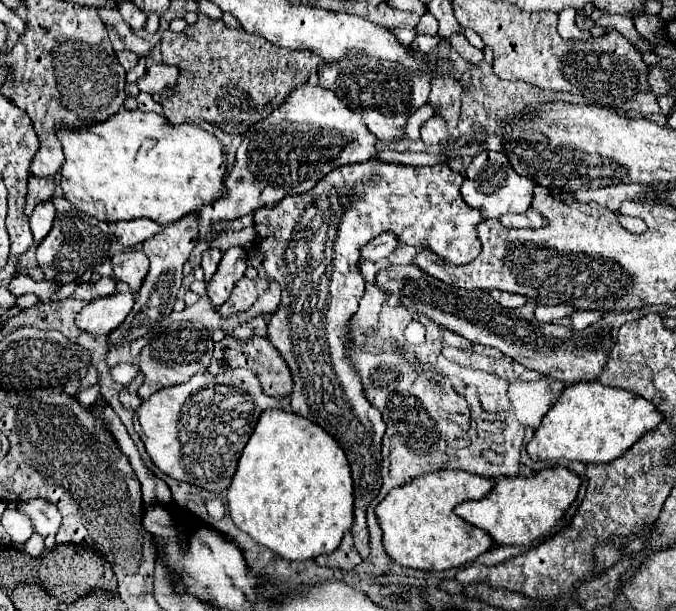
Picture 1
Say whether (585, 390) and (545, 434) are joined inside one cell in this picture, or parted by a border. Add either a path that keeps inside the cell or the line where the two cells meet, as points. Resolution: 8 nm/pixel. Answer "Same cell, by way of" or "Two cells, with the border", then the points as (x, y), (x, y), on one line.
Same cell, by way of (565, 417)

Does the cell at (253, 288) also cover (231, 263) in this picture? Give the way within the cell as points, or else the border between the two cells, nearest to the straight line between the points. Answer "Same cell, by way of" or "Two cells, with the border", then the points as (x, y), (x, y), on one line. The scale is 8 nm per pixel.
Two cells, with the border (219, 308), (220, 305), (223, 305), (228, 300), (236, 283), (242, 277), (245, 277)

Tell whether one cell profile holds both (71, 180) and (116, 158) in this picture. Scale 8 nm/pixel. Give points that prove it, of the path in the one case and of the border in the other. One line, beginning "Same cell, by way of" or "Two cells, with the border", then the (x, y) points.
Same cell, by way of (92, 164)

